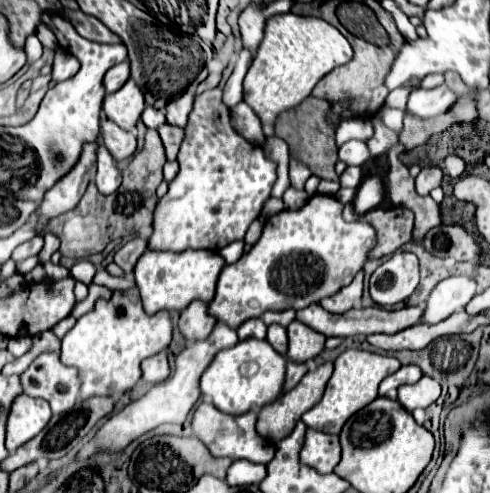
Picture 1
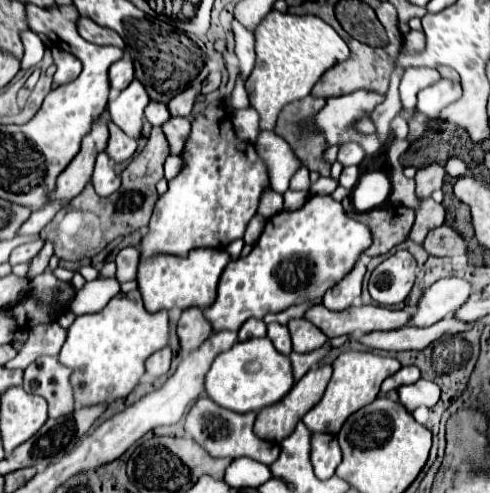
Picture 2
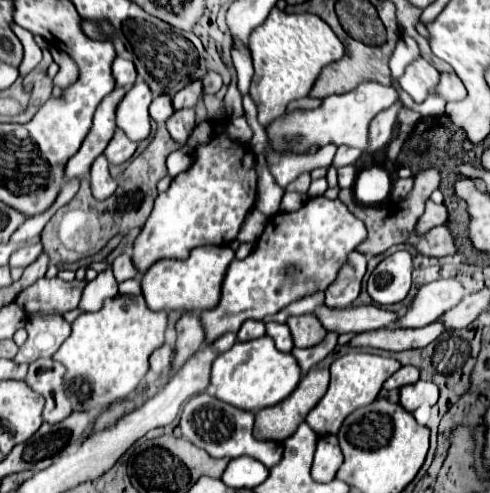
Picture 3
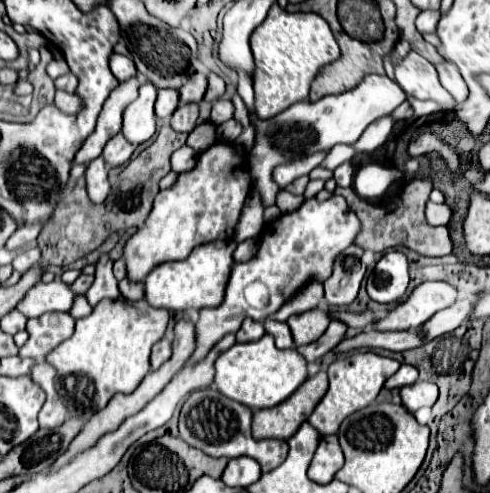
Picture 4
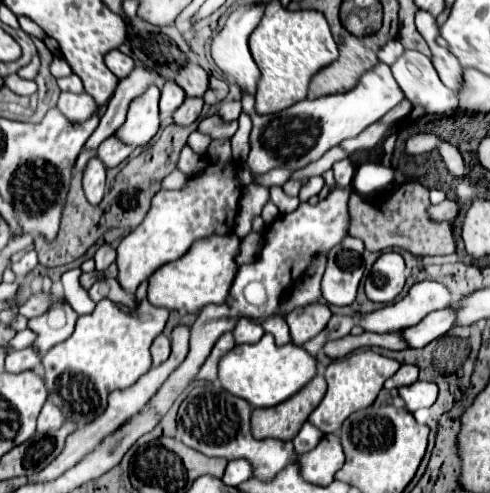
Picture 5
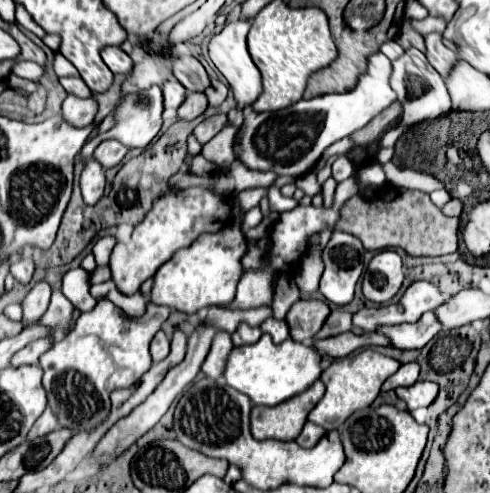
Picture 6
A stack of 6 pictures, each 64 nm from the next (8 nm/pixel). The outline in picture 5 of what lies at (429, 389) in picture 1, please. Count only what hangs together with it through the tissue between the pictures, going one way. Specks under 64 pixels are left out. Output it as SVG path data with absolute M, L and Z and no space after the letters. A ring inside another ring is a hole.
M414 382L410 386L402 386L398 390L400 398L406 402L410 412L416 412L422 406L432 406L438 396L438 386L434 382Z

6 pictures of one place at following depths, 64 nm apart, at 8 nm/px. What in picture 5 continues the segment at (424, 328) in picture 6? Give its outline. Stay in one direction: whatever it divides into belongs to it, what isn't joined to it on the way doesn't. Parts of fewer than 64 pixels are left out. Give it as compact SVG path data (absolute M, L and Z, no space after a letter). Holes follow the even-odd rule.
M444 308L444 310L436 310L430 312L428 316L424 316L424 320L420 320L416 326L404 328L398 334L402 336L402 340L408 344L408 348L424 348L426 344L430 344L434 338L442 336L444 332L448 332L448 328L454 326L452 320L452 310Z

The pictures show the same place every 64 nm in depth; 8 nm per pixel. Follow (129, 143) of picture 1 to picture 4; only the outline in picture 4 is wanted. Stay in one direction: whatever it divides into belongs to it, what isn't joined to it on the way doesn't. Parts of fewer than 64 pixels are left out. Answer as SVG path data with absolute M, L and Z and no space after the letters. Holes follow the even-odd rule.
M116 134L106 142L106 146L102 150L102 158L108 164L108 168L114 168L114 166L128 162L132 152L134 152L134 146L128 144L128 140L124 140L122 134Z

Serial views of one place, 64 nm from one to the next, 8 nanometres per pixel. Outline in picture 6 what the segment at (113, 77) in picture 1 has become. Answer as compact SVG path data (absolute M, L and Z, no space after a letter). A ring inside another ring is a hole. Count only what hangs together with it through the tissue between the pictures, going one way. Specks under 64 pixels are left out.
M108 46L102 50L102 60L114 74L128 74L132 70L132 58L120 46Z

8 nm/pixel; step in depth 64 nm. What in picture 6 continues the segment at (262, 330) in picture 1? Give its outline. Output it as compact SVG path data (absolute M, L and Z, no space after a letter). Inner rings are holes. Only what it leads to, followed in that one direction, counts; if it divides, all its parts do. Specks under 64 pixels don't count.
M240 324L240 328L232 334L232 342L234 342L234 346L244 346L244 344L258 342L260 336L262 336L260 328L252 328L248 324Z

